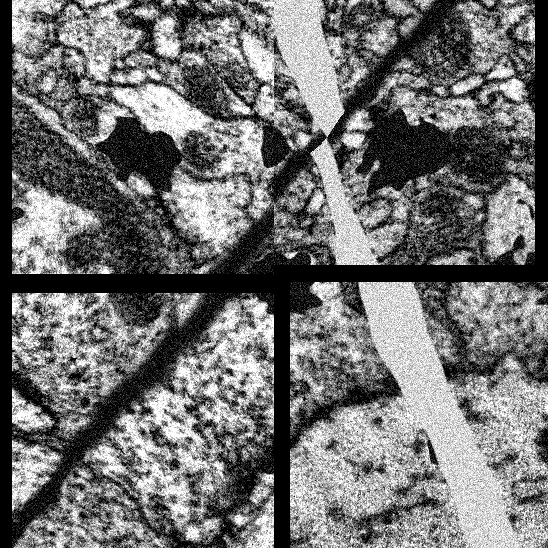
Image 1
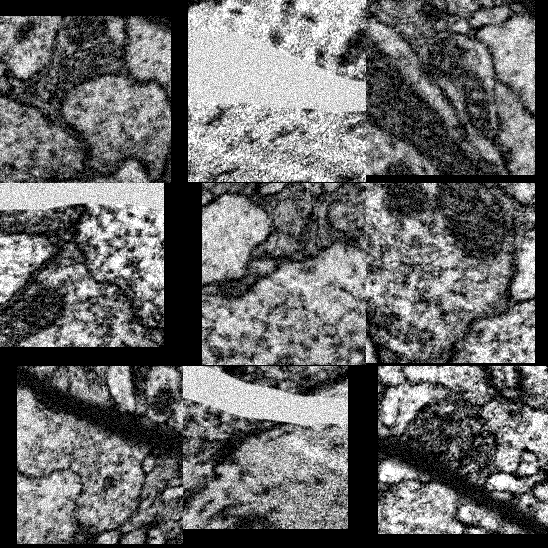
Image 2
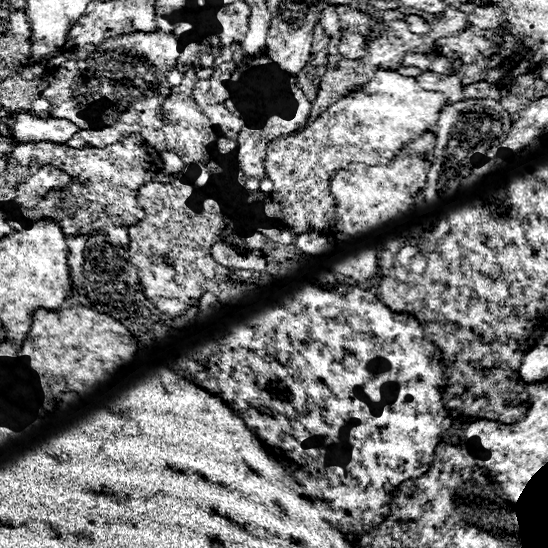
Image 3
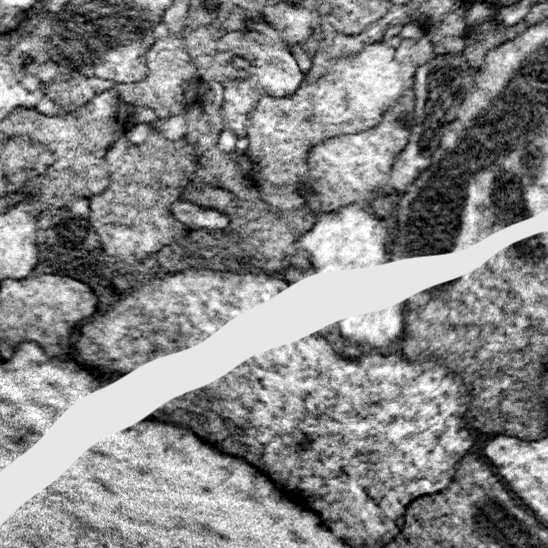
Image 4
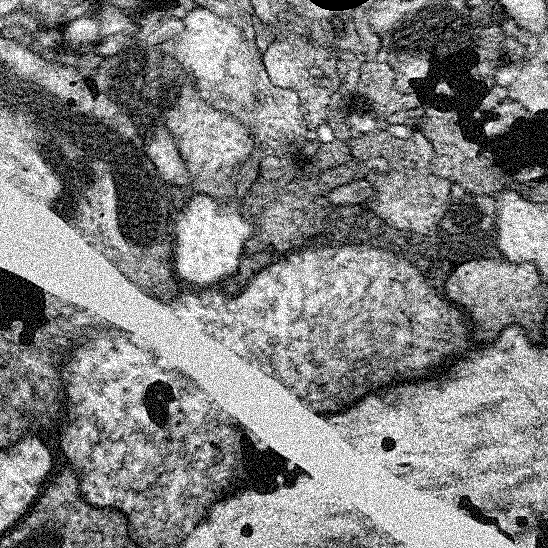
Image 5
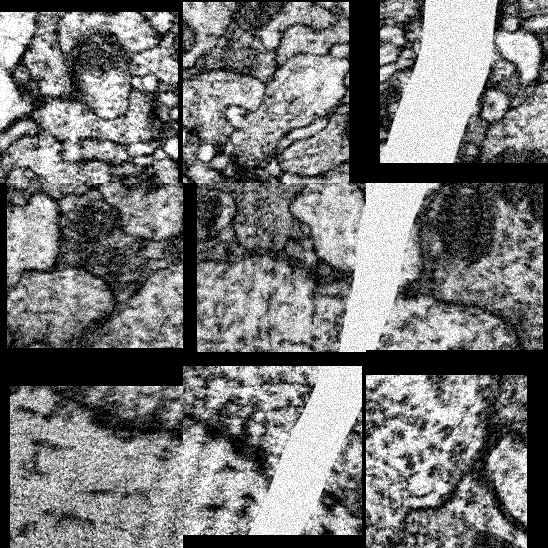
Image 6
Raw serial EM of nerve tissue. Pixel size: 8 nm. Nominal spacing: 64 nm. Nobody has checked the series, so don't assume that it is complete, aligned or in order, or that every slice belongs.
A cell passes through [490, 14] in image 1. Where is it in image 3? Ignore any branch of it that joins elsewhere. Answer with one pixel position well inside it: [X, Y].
[122, 82]

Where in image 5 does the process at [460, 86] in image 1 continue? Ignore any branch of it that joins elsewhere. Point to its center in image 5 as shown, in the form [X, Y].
[528, 80]

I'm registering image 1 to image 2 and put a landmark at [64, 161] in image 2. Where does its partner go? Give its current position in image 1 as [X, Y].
[444, 354]

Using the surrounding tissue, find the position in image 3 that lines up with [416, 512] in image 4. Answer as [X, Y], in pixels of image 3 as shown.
[400, 499]

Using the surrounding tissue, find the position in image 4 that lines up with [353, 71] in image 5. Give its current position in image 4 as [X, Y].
[196, 50]

